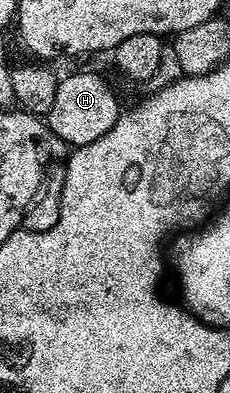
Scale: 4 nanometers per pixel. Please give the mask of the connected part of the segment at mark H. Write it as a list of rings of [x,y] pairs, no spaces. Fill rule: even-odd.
[[[70,73],[63,76],[56,87],[52,111],[44,120],[59,142],[67,141],[70,147],[96,143],[100,135],[108,135],[120,112],[114,89],[98,73]]]

